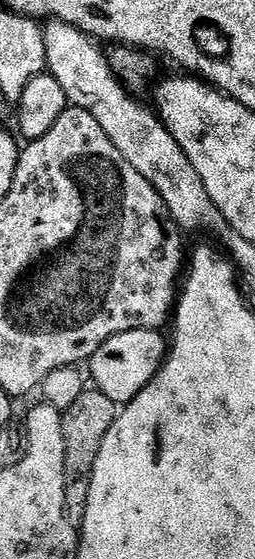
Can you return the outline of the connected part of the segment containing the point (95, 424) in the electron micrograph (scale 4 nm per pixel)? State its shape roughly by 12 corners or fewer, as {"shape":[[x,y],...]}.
{"shape":[[91,387],[62,410],[65,507],[85,519],[93,467],[117,406]]}

